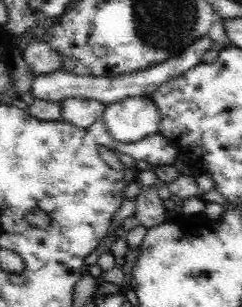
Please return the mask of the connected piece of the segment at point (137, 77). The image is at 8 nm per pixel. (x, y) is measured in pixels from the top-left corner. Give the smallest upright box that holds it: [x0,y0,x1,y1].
[31,35,212,104]

